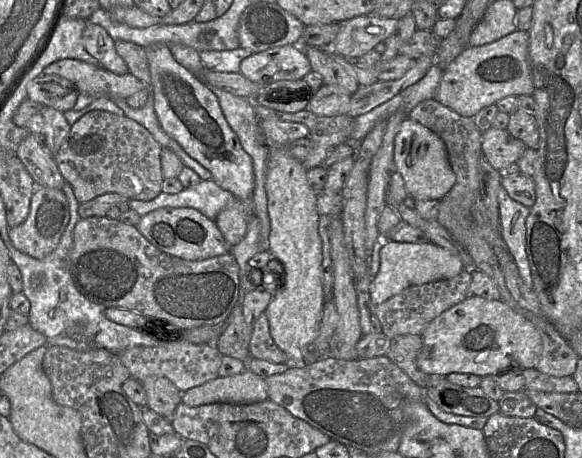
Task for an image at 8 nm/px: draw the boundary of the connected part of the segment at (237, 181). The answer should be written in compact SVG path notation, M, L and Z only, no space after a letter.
M153 44L144 48L150 70L148 87L162 129L191 158L208 169L213 176L212 180L221 188L231 192L239 200L250 201L255 184L253 160L226 121L218 97L206 83L173 57L168 45Z

